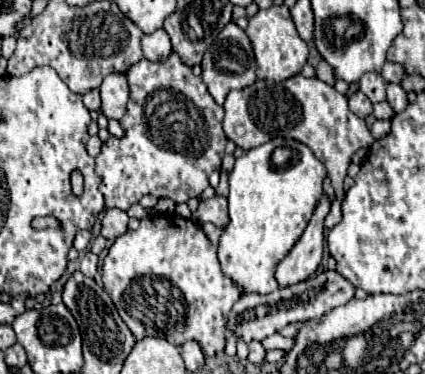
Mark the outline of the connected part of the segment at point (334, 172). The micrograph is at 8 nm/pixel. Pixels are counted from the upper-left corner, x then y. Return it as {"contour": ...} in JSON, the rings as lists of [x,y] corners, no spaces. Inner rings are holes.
{"contour":[[[294,75],[284,81],[284,101],[280,83],[256,81],[254,85],[240,91],[230,91],[224,103],[222,125],[226,137],[244,151],[254,149],[274,137],[286,137],[306,143],[326,165],[338,201],[344,199],[342,181],[346,177],[352,155],[362,147],[368,149],[374,143],[374,137],[366,123],[354,113],[350,115],[348,99],[344,95],[340,95],[332,85],[320,81],[318,77],[306,79],[302,75]]]}

